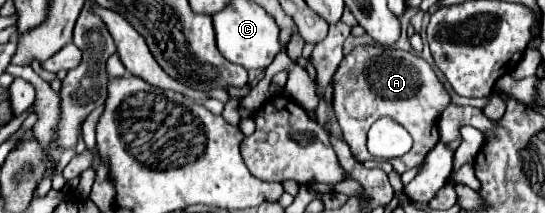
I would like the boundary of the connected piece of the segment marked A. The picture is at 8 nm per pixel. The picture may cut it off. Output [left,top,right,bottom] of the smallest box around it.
[332,46,450,174]

